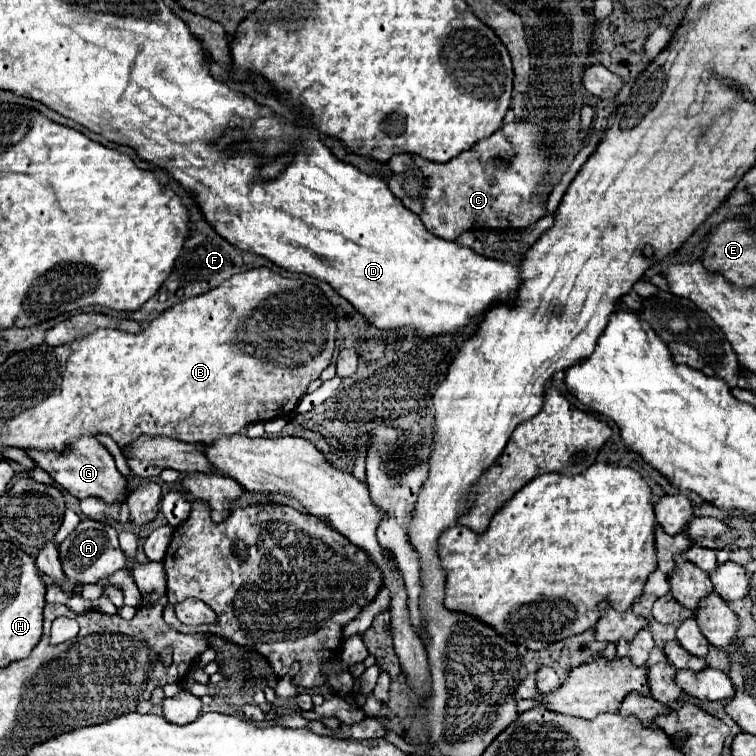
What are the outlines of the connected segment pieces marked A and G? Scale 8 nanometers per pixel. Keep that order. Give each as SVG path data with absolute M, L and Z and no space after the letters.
M81 520L79 526L69 534L69 538L59 546L63 572L73 578L79 586L81 584L97 584L99 578L113 574L129 564L125 552L119 548L117 530L111 524L97 522L97 520Z
M83 436L75 438L63 452L39 452L35 448L25 450L29 458L35 460L35 466L45 470L61 488L65 488L69 494L75 498L87 498L87 496L97 496L105 502L125 502L127 498L127 482L121 476L121 472L115 466L113 456L107 452L103 444L97 442L95 436Z

